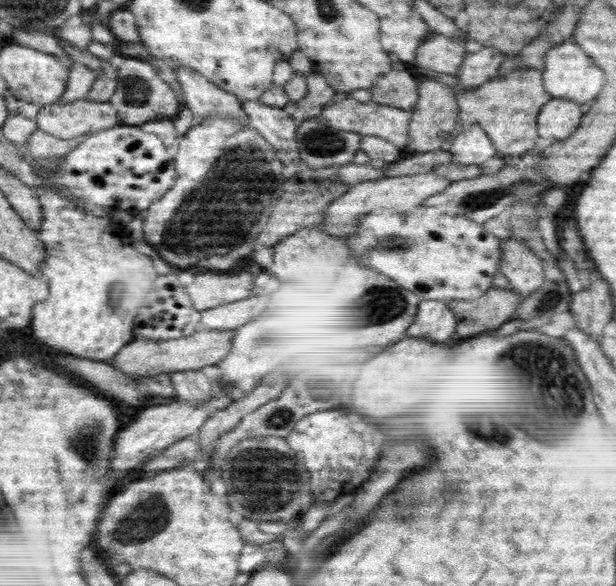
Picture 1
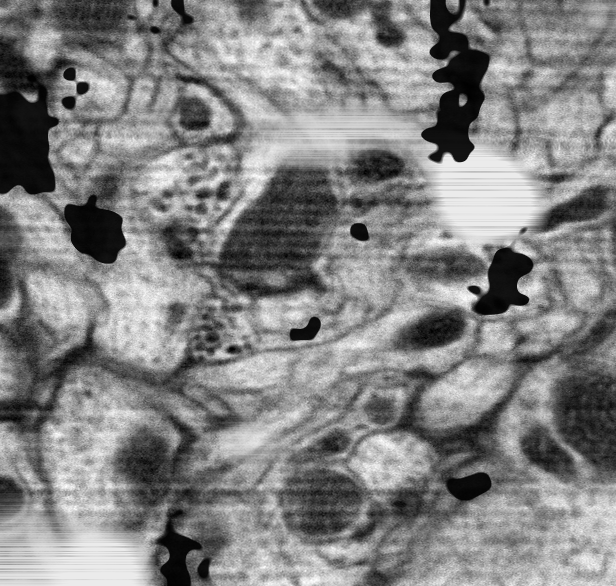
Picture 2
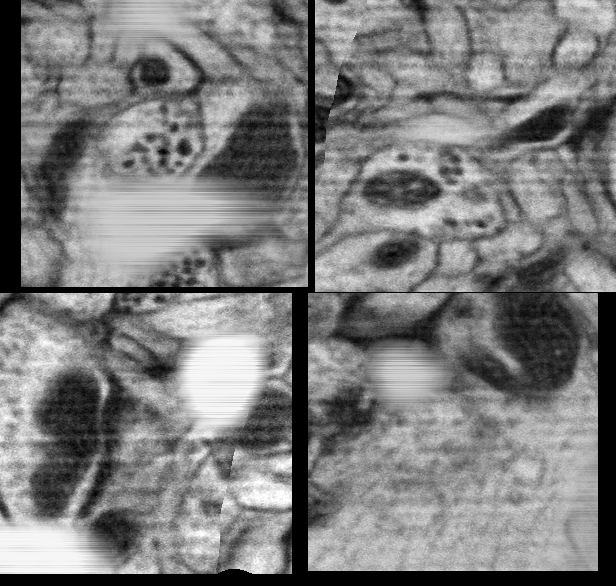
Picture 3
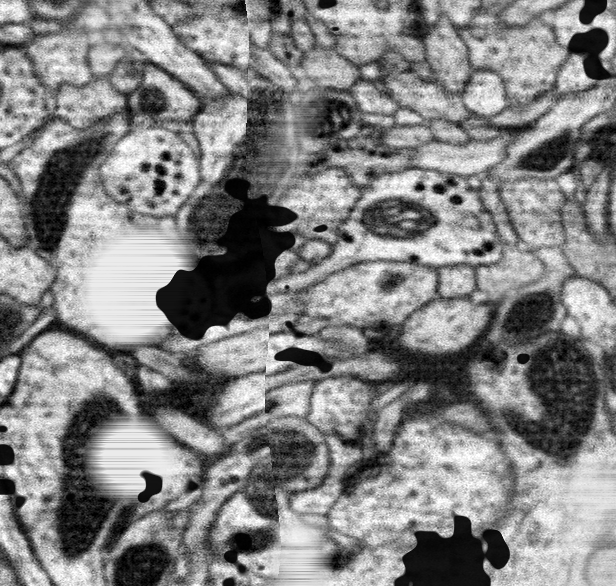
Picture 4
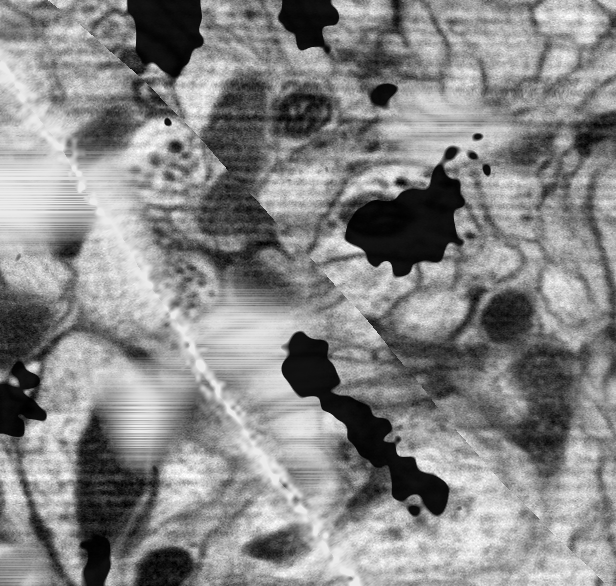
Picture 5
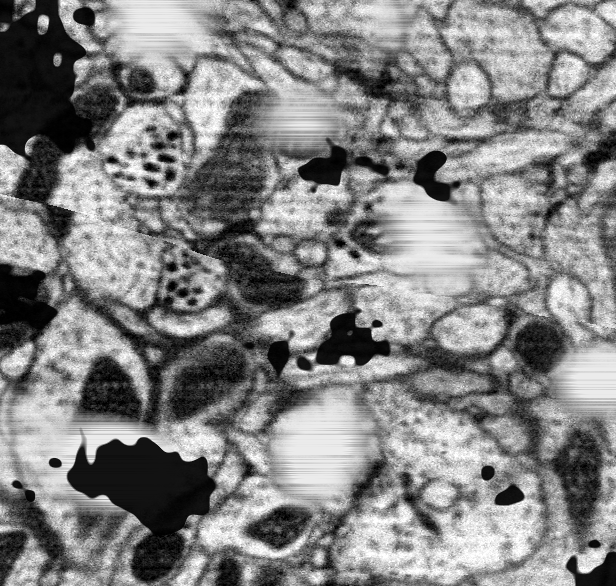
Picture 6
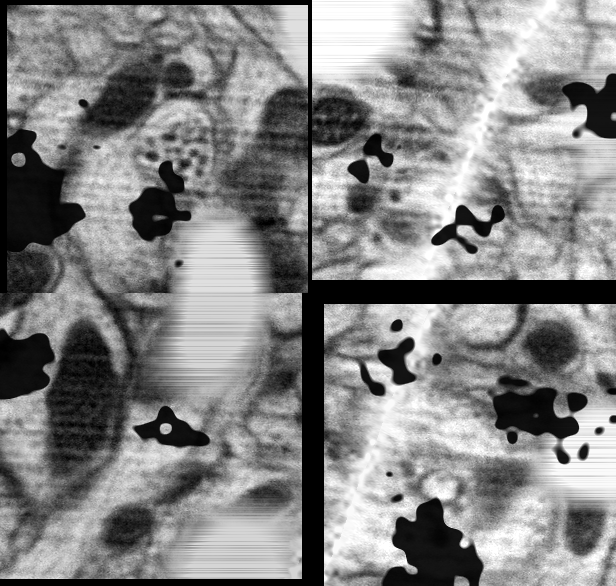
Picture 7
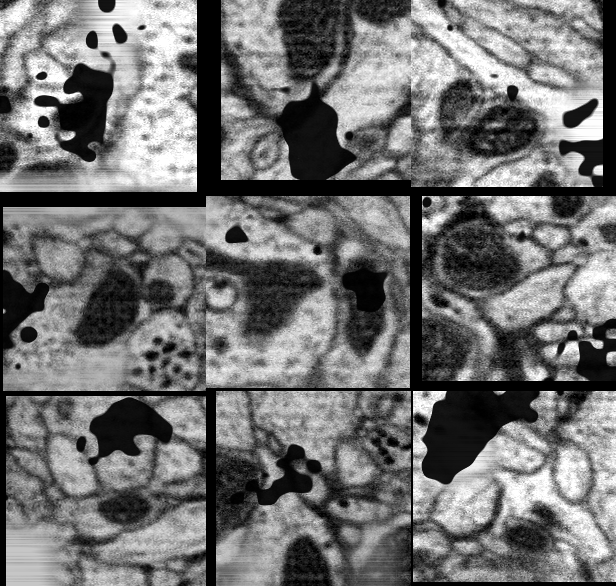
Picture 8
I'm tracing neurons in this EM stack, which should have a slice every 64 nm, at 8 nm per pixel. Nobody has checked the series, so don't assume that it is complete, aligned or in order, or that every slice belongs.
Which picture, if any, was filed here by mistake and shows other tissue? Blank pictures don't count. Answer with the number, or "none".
none

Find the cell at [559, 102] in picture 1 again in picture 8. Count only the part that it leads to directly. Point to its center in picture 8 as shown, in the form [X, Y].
[176, 461]

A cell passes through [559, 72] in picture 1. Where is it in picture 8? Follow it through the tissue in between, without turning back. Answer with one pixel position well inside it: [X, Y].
[182, 416]

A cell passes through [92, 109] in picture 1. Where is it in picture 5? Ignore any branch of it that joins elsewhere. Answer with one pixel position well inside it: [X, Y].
[86, 89]

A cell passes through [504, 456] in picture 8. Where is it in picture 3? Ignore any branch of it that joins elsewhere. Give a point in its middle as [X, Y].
[497, 254]

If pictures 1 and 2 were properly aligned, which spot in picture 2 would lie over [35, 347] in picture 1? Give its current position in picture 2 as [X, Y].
[94, 369]

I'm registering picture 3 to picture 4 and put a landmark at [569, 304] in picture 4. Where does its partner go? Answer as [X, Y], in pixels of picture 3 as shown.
[572, 274]

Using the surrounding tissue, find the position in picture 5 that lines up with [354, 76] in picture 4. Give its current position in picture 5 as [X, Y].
[334, 71]

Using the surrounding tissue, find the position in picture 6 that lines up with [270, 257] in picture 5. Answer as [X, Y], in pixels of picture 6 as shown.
[248, 247]

